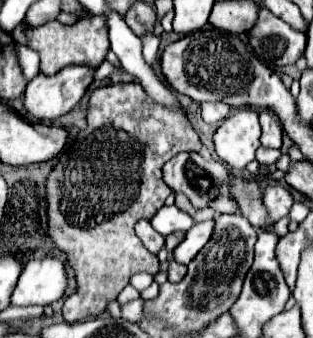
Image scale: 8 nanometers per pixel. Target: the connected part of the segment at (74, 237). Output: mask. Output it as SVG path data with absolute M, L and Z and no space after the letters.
M139 82L109 84L97 88L91 94L87 128L65 146L65 150L57 156L59 162L47 178L49 234L53 242L67 254L79 284L77 292L71 294L63 304L65 322L81 322L89 316L101 314L107 302L117 298L125 284L129 284L133 274L149 272L155 276L159 272L157 256L141 246L133 226L141 218L151 218L171 194L171 188L167 188L163 182L163 164L179 152L199 152L201 146L203 144L199 134L191 126L187 114L181 108L169 108L159 106L159 102L151 102Z

